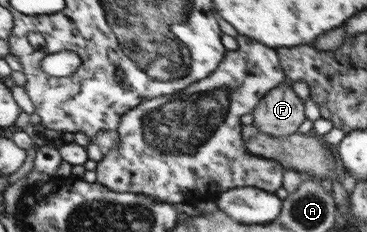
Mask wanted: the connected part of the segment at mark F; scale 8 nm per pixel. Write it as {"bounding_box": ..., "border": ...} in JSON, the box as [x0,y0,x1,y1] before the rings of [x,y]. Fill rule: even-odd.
{"bounding_box":[253,83,307,136],"border":[[[282,83],[262,97],[253,113],[253,124],[274,136],[300,133],[300,127],[307,119],[303,102],[292,86]]]}

